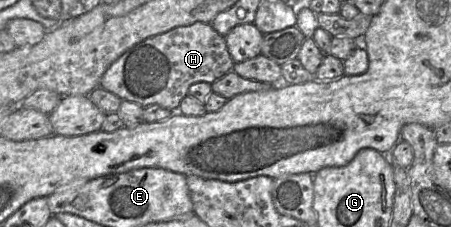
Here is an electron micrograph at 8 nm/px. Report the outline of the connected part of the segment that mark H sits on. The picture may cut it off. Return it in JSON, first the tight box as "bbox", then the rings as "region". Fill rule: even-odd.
{"bbox":[99,22,234,112],"region":[[[195,22],[149,37],[127,50],[105,71],[99,87],[121,100],[131,101],[142,107],[159,105],[178,112],[178,107],[188,95],[192,84],[212,84],[231,71],[234,63],[225,38],[210,23]]]}

